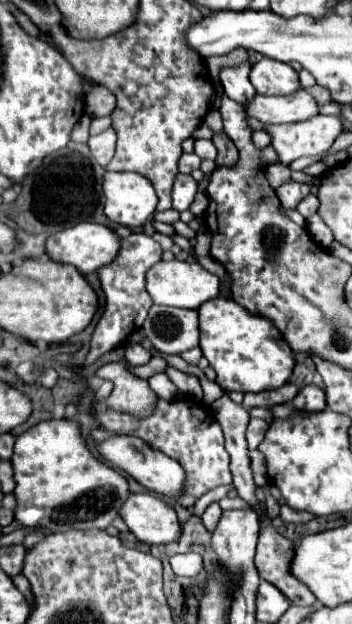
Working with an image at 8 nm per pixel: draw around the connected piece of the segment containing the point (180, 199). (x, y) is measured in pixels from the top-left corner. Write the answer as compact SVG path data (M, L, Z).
M177 175L173 185L173 209L179 213L189 209L195 193L197 193L197 181L191 175Z

